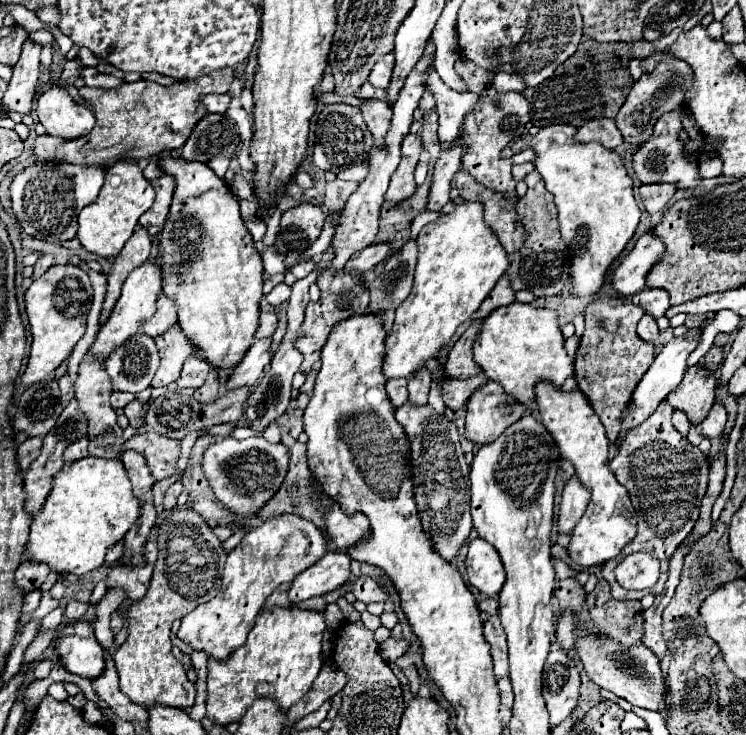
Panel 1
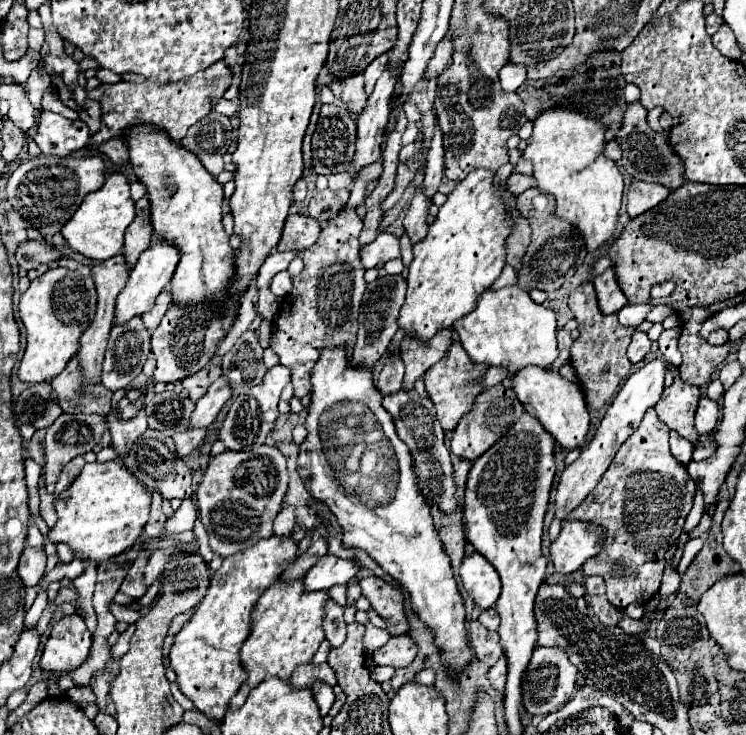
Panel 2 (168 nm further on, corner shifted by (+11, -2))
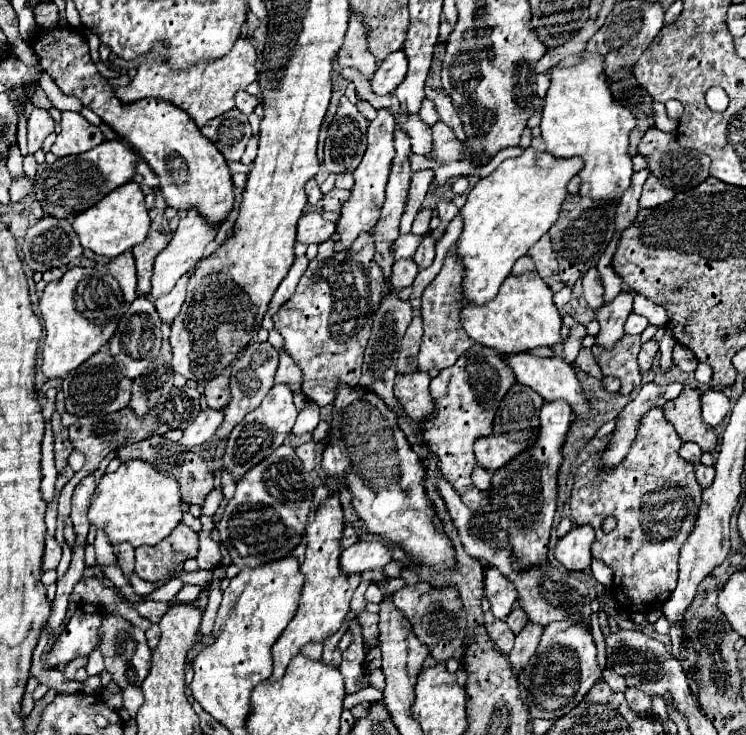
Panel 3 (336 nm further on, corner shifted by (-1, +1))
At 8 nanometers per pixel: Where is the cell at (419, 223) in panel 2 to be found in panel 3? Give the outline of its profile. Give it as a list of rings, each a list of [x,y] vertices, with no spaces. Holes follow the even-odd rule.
[[[430,231],[422,235],[422,243],[420,243],[420,247],[416,249],[416,253],[414,253],[412,259],[416,261],[416,265],[418,265],[420,269],[432,265],[432,261],[434,261],[434,239],[432,239]]]

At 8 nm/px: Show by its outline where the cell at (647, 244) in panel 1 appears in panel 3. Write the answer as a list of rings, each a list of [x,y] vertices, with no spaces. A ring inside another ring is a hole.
[[[628,289],[620,291],[610,303],[602,305],[596,311],[596,319],[600,321],[600,333],[596,343],[610,349],[624,335],[626,317],[632,313],[632,293]]]

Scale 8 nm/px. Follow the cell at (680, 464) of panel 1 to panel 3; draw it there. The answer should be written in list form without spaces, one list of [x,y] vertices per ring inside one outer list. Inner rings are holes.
[[[652,407],[648,415],[642,419],[640,431],[636,435],[636,443],[632,445],[630,453],[624,461],[614,467],[606,477],[600,477],[600,467],[596,461],[600,455],[592,455],[586,463],[582,463],[574,475],[574,487],[570,497],[572,519],[576,525],[592,525],[596,531],[596,541],[592,545],[594,559],[606,563],[614,571],[612,595],[618,601],[620,609],[626,613],[650,613],[658,611],[660,605],[668,599],[668,595],[676,587],[678,579],[678,553],[680,547],[686,543],[692,527],[696,523],[696,511],[700,509],[700,495],[702,487],[698,485],[692,465],[680,459],[678,449],[682,447],[680,435],[674,431],[672,423],[664,417],[660,407]],[[606,517],[616,519],[616,527],[612,533],[602,531],[602,521]]]

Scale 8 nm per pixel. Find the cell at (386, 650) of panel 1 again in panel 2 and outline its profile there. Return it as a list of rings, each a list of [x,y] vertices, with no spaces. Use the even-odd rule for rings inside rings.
[[[398,636],[390,638],[382,648],[378,648],[372,654],[372,660],[376,666],[394,666],[394,668],[406,668],[416,658],[416,644],[410,636]]]

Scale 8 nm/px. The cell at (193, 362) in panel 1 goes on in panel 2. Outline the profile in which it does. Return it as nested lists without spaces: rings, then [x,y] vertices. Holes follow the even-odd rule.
[[[200,370],[198,374],[184,378],[184,380],[182,380],[182,386],[184,386],[184,390],[188,390],[190,398],[192,398],[194,402],[198,402],[198,400],[206,394],[206,390],[208,390],[208,386],[210,386],[208,372],[206,372],[206,370]]]

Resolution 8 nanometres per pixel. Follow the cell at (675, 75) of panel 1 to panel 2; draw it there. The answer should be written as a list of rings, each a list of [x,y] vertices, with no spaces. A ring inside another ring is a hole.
[[[634,102],[634,104],[628,106],[626,116],[624,116],[624,124],[622,124],[622,128],[618,130],[618,136],[616,136],[616,140],[618,140],[618,144],[620,144],[622,152],[624,152],[620,164],[622,164],[624,172],[630,174],[636,180],[662,184],[662,186],[668,186],[670,190],[676,190],[686,182],[684,162],[682,162],[682,158],[676,156],[676,152],[672,150],[668,140],[648,126],[646,114],[648,112],[640,102]]]

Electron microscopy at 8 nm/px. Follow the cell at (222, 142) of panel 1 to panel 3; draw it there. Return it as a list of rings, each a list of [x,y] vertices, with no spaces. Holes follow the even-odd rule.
[[[230,109],[220,117],[208,121],[200,131],[216,145],[226,161],[240,161],[246,143],[252,137],[248,117],[238,109]]]

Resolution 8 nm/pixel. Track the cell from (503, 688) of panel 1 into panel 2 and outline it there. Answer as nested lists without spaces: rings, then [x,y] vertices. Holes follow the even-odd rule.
[[[504,656],[490,668],[490,672],[488,672],[488,678],[490,678],[490,682],[492,682],[492,686],[498,690],[498,692],[502,692],[504,690],[504,686],[506,686],[506,674],[508,674],[508,666],[506,666],[508,662],[504,662]]]

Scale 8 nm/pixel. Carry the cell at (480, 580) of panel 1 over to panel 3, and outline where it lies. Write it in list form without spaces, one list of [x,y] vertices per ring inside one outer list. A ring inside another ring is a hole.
[[[486,567],[484,589],[486,589],[486,597],[492,605],[492,613],[498,619],[506,619],[506,615],[512,611],[512,607],[518,599],[518,591],[516,591],[514,583],[508,577],[504,577],[496,567]]]

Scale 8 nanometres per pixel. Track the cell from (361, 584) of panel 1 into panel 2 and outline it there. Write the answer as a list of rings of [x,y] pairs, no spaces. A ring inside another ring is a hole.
[[[370,576],[360,580],[362,594],[370,600],[372,608],[388,622],[386,630],[390,636],[402,636],[410,632],[408,618],[404,614],[404,594],[398,588],[392,588],[384,580]]]

